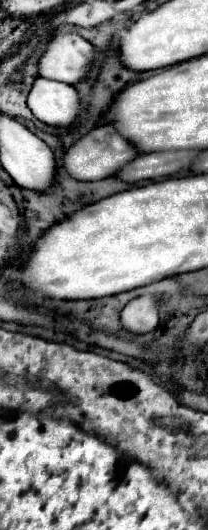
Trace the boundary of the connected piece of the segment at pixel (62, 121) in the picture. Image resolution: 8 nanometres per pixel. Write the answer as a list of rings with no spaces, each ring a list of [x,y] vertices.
[[[37,78],[29,92],[29,108],[37,120],[49,126],[69,128],[79,118],[81,100],[73,86]]]

